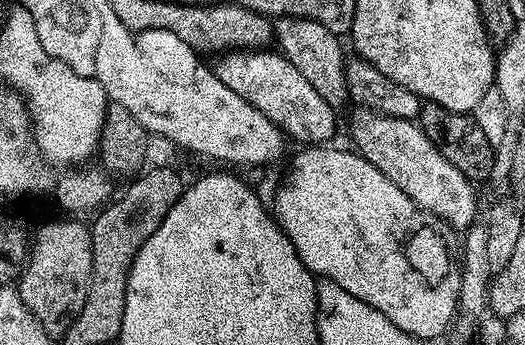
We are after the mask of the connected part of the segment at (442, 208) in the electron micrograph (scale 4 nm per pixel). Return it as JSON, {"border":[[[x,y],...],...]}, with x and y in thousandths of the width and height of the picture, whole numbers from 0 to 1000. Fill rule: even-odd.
{"border":[[[688,307],[672,316],[667,336],[667,394],[674,403],[672,426],[682,449],[691,452],[716,493],[724,493],[792,597],[815,609],[830,632],[859,649],[867,667],[888,667],[910,620],[907,545],[888,510],[846,458],[817,409],[802,362],[789,348],[764,348],[752,336],[731,336],[705,313]]]}

